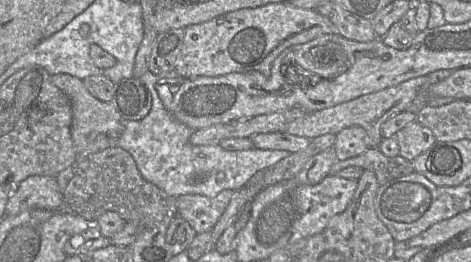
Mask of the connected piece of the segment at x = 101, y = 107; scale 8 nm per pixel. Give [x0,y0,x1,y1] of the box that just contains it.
[51,73,123,153]

